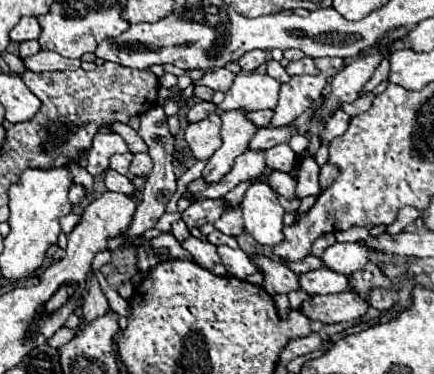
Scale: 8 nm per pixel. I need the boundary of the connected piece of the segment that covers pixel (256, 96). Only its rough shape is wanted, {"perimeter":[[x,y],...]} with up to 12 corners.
{"perimeter":[[239,72],[221,110],[271,110],[279,82]]}

